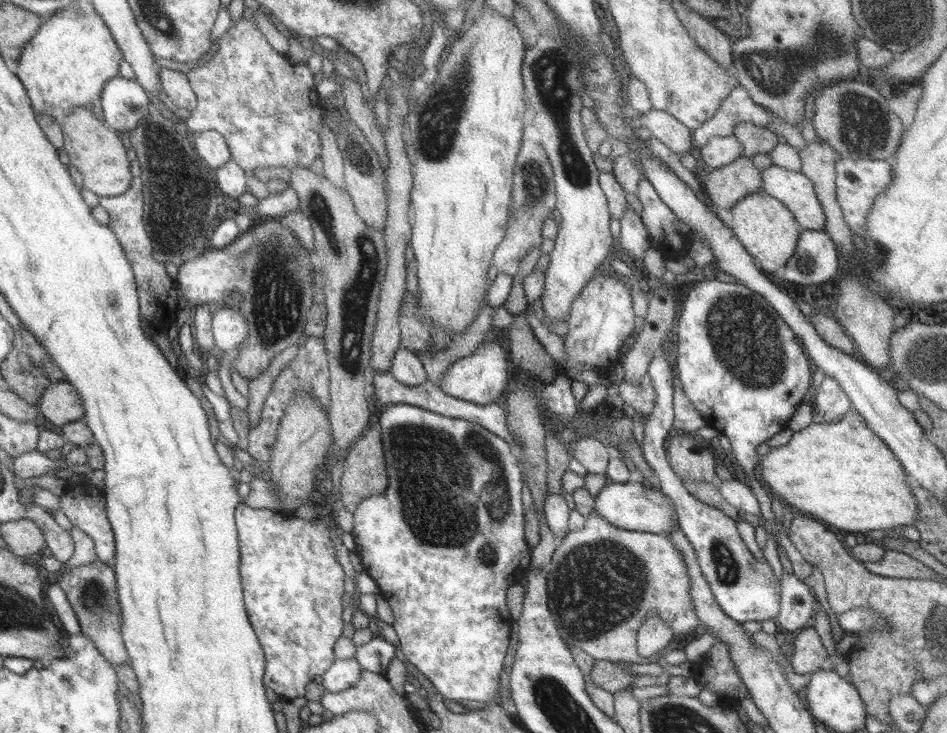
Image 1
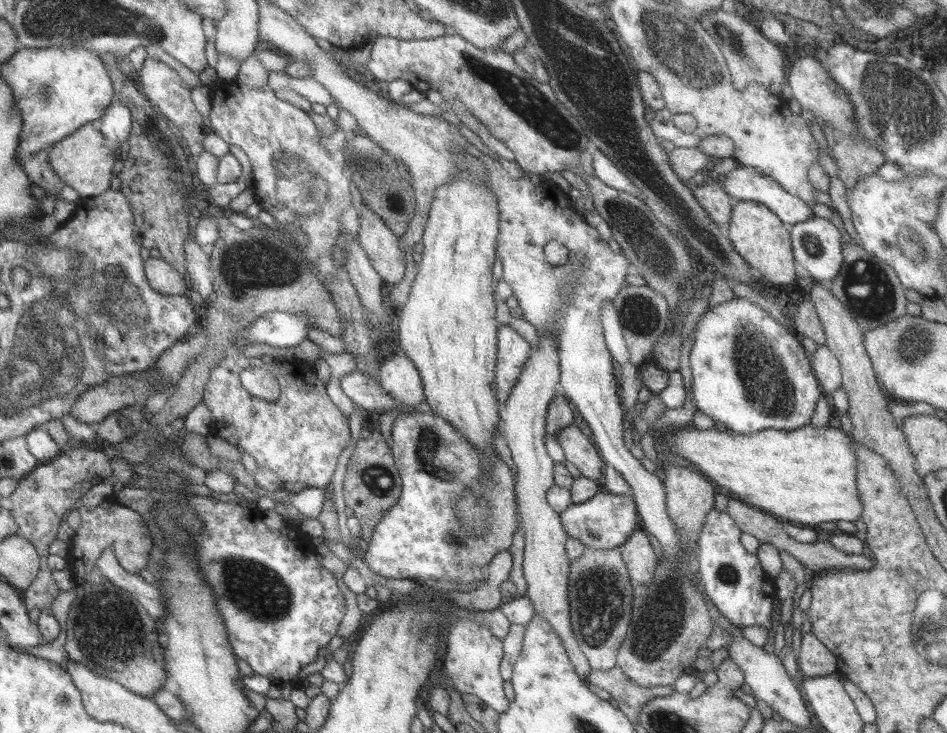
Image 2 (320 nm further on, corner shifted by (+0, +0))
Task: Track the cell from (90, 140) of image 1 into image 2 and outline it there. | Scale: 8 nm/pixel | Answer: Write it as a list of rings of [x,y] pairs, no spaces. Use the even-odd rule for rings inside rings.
[[[94,123],[85,124],[78,128],[73,135],[55,143],[48,154],[48,162],[53,166],[54,172],[66,186],[71,186],[79,192],[82,198],[95,197],[110,189],[112,168],[116,162],[116,154],[108,138],[100,132]]]

